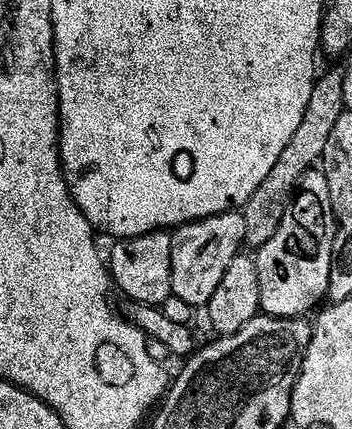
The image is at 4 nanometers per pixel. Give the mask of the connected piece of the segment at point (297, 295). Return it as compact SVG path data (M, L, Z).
M321 169L309 170L300 179L278 232L261 245L260 254L256 256L260 272L261 311L267 317L305 317L324 296L327 297L336 230L327 176Z

